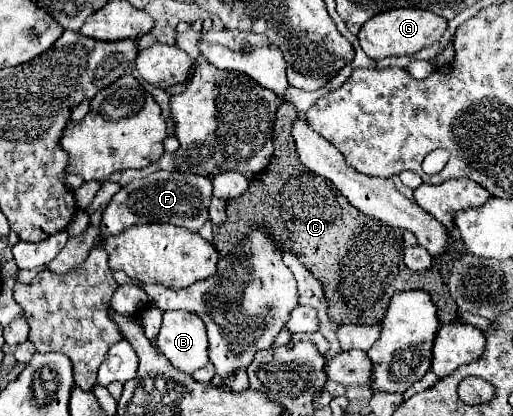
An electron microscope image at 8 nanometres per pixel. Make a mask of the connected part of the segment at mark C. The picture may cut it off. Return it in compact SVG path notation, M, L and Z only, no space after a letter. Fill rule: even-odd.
M289 102L277 108L273 130L275 160L253 178L245 194L227 202L227 222L213 226L213 244L221 256L233 252L237 240L249 230L247 226L263 222L277 236L275 240L281 242L281 248L287 252L293 250L293 254L297 254L297 258L321 280L329 300L329 316L337 326L381 322L391 296L403 290L429 292L437 306L439 322L455 322L457 304L449 296L443 278L437 272L413 272L405 266L403 232L375 218L365 218L365 214L355 210L329 180L313 174L299 162L291 138L291 126L297 116L299 114Z

